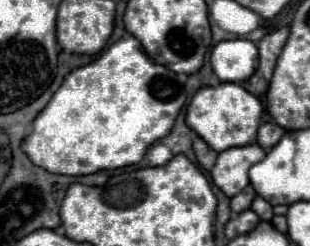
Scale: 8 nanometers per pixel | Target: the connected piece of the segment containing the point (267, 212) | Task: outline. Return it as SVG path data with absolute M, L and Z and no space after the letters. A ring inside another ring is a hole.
M256 197L256 199L254 199L252 209L258 213L260 219L264 219L264 221L270 221L270 219L272 219L272 205L270 205L268 201L264 201L262 197Z

